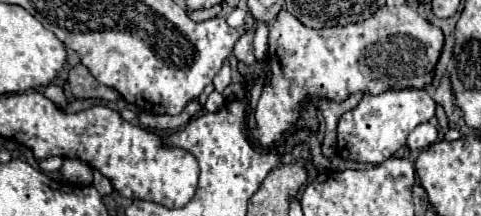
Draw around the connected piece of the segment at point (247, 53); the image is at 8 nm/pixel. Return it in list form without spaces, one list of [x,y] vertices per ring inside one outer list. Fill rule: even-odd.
[[[247,29],[245,35],[241,35],[241,39],[237,41],[235,51],[233,51],[235,57],[237,57],[239,61],[247,63],[247,65],[255,63],[255,55],[253,55],[253,35],[255,35],[255,31],[253,31],[253,29]]]

